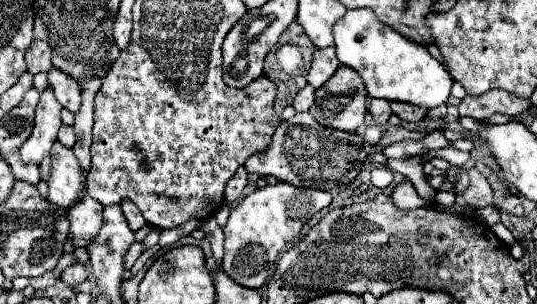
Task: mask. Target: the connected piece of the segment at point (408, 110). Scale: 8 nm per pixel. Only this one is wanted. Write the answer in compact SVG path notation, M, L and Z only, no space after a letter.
M391 102L391 108L393 108L393 114L397 114L405 122L419 122L427 114L427 108L419 108L405 102Z

